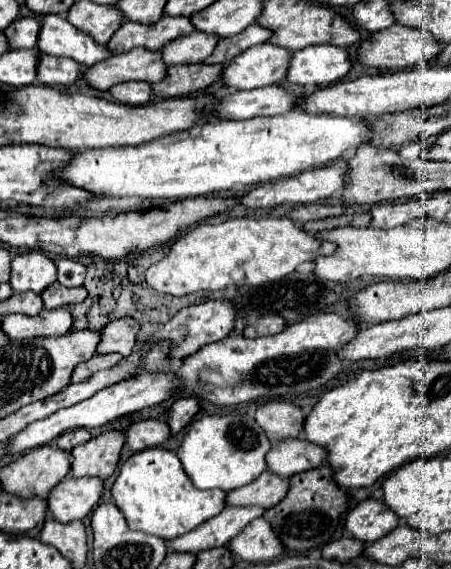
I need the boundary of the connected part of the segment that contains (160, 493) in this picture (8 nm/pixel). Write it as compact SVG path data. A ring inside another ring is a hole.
M144 449L134 453L120 467L118 479L112 485L112 499L134 531L144 531L162 539L174 539L196 529L200 523L218 515L224 509L226 493L222 489L200 491L184 473L180 459L168 449Z

